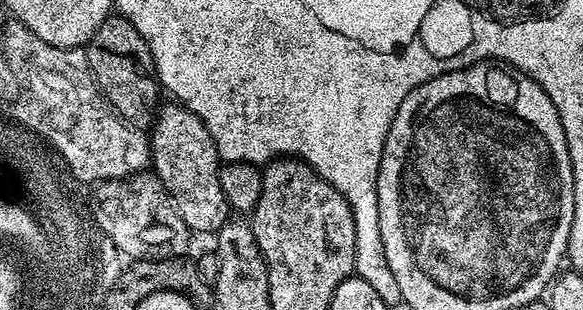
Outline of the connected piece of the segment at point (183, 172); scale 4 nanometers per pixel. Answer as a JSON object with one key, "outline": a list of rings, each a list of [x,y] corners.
{"outline":[[[169,104],[161,106],[148,137],[153,172],[162,180],[162,186],[166,188],[166,192],[180,211],[180,219],[184,219],[184,223],[190,230],[195,234],[217,234],[218,230],[226,224],[232,210],[224,199],[224,191],[220,191],[218,178],[220,158],[214,146],[214,140],[212,135],[208,135],[208,127],[204,127],[204,123],[200,123],[200,119],[194,113],[188,112],[183,105]]]}

